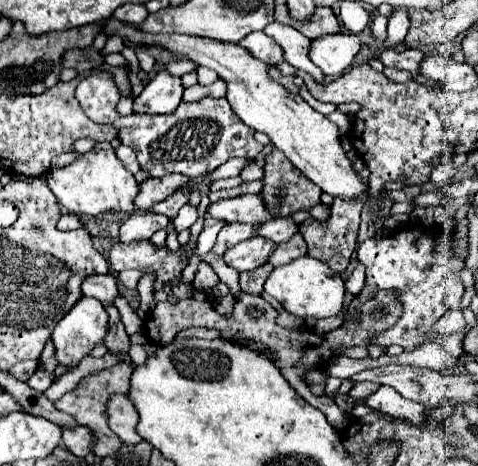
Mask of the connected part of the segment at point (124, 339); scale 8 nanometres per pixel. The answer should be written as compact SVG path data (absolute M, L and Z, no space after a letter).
M106 306L106 312L108 312L108 320L110 320L110 328L108 328L108 334L106 334L108 350L128 352L130 340L128 340L128 334L124 332L124 324L120 320L120 312L116 310L116 306Z

